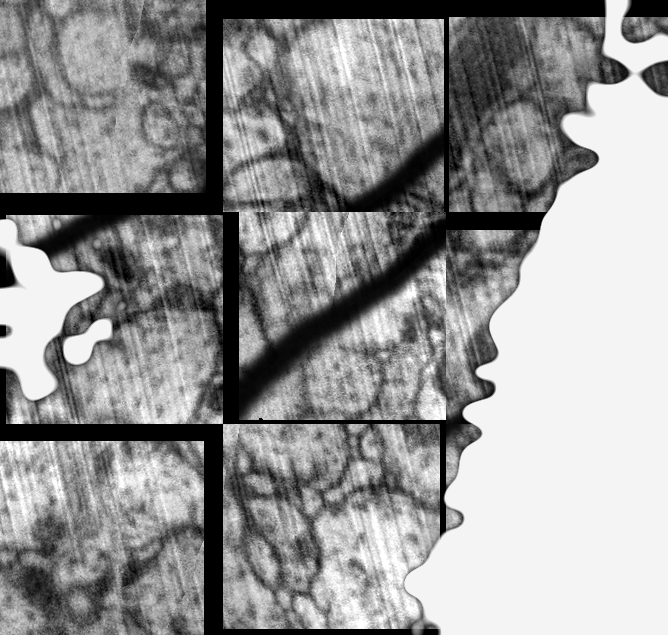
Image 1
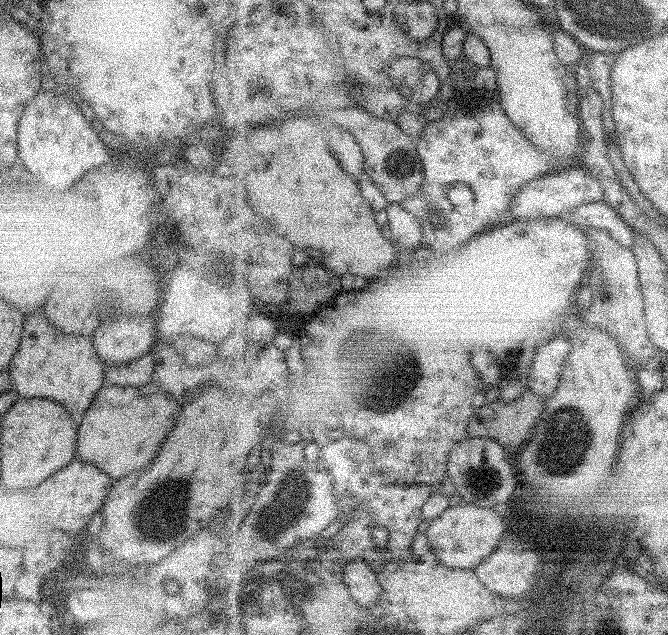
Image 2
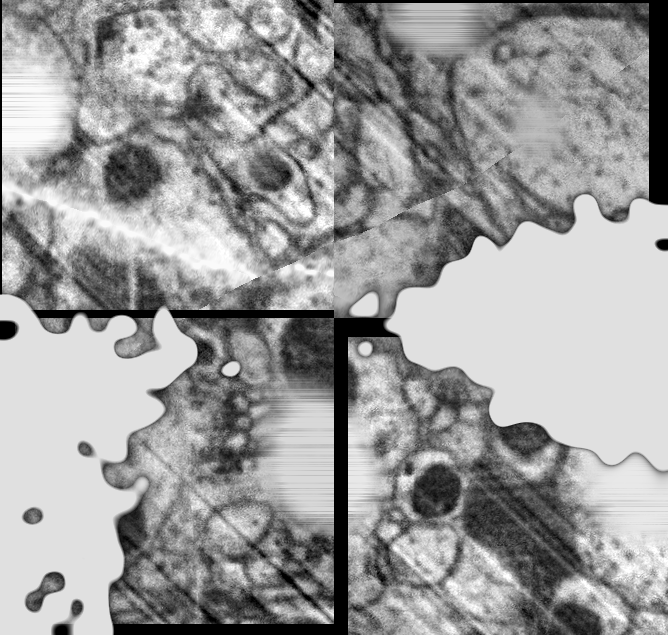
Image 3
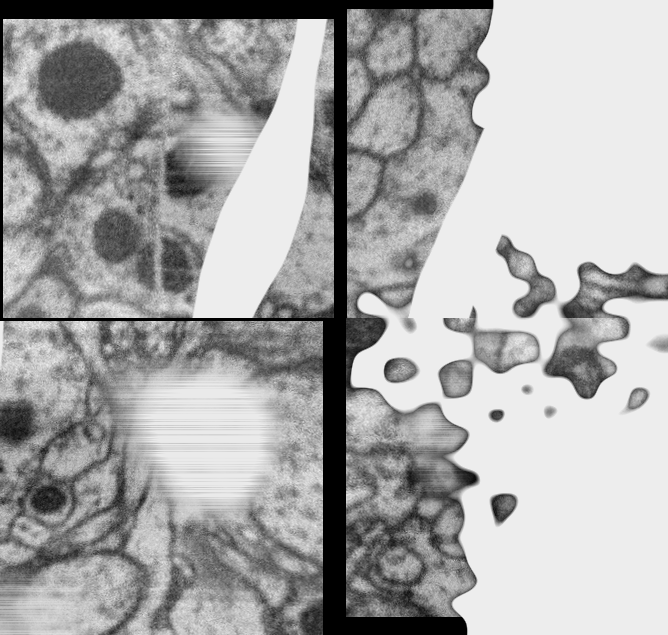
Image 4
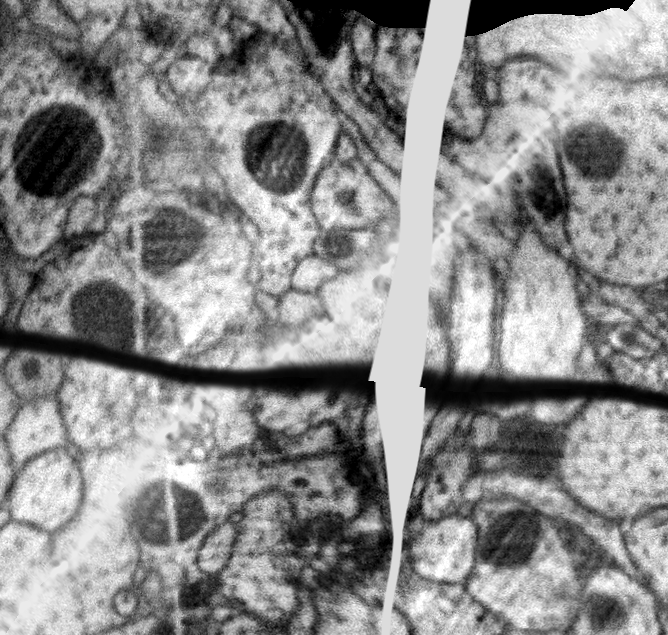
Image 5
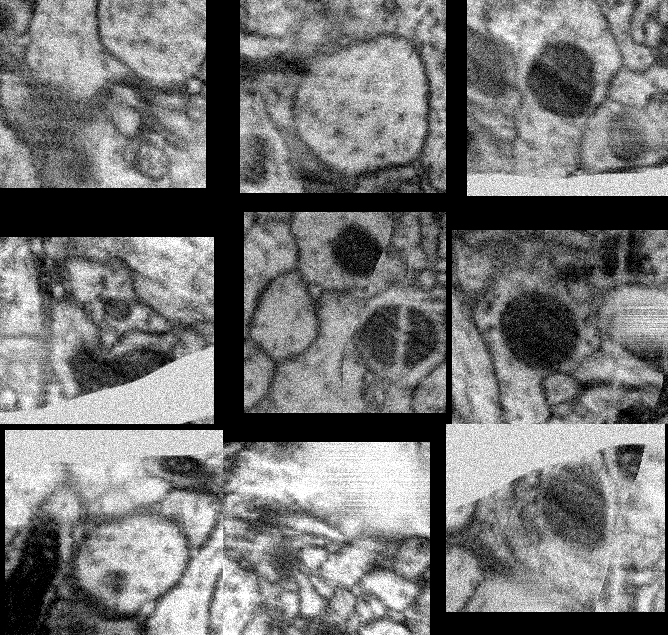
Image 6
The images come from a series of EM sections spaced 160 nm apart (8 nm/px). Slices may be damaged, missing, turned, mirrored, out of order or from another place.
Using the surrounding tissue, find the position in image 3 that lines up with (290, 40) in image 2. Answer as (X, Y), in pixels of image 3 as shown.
(140, 51)

